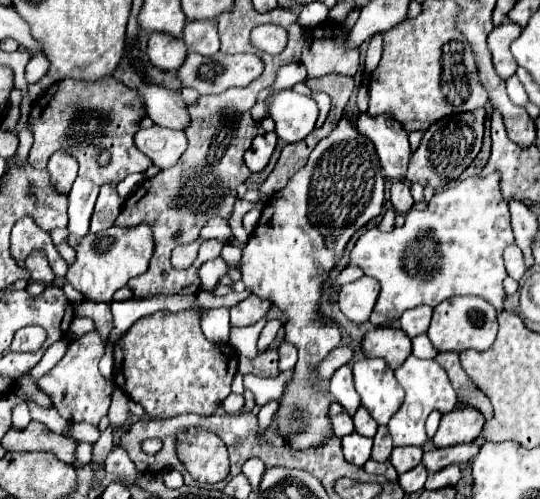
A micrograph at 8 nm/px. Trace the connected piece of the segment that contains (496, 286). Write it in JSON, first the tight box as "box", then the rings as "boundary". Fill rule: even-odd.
{"box":[350,171,514,325],"boundary":[[[494,171],[486,177],[472,175],[444,187],[430,199],[426,209],[410,209],[406,213],[406,223],[402,227],[394,227],[390,233],[384,233],[378,227],[364,231],[350,251],[350,263],[358,265],[364,275],[378,279],[382,285],[380,297],[370,317],[370,321],[376,325],[392,325],[406,309],[418,305],[436,307],[444,299],[456,295],[482,297],[494,305],[498,313],[502,313],[506,301],[502,281],[508,275],[502,251],[512,243],[514,233],[510,227],[508,203],[500,191],[500,171]],[[426,225],[432,225],[434,241],[438,243],[442,261],[436,265],[434,275],[418,279],[418,275],[410,275],[406,271],[404,253],[418,237],[418,231],[426,231]]]}

